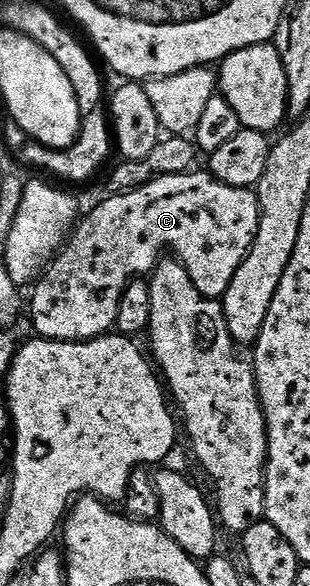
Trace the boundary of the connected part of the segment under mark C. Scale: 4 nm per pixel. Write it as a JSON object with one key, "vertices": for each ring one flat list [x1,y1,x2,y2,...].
{"vertices":[[210,172,195,173,162,175,135,190,112,193,76,225,63,249,52,258,51,265,30,291,31,322,38,337,56,340,104,337,114,327,119,301,129,279,135,275,150,275,164,253,163,246,171,246,170,253,182,262,193,284,206,298,222,299,233,276,237,276,237,268,241,268,255,243,259,227,259,196,246,186,225,184]]}

